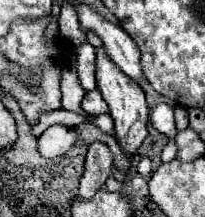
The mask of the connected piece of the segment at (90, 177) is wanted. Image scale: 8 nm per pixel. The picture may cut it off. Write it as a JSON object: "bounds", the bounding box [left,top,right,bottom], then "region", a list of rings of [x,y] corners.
{"bounds":[78,142,112,198],"region":[[[94,142],[86,154],[86,170],[80,180],[78,198],[92,198],[106,182],[112,170],[112,154],[106,144]]]}

